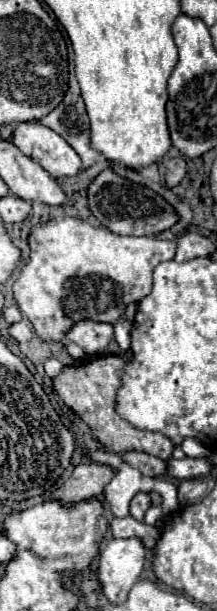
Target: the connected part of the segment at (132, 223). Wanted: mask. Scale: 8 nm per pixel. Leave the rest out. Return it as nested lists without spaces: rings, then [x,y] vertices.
[[[112,169],[102,171],[88,187],[88,205],[96,219],[118,235],[158,235],[180,221],[174,207],[162,195],[150,187],[124,179]]]

